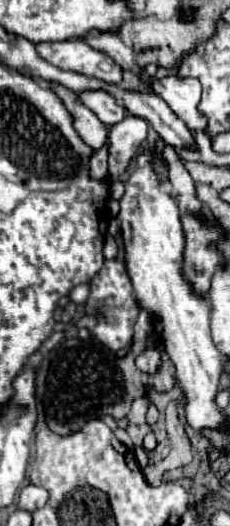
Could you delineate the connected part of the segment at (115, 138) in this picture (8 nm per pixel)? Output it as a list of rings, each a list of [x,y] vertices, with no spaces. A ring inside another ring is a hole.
[[[127,116],[123,122],[115,124],[109,132],[107,148],[109,148],[109,182],[123,180],[127,166],[141,142],[147,136],[147,122],[137,116]]]

